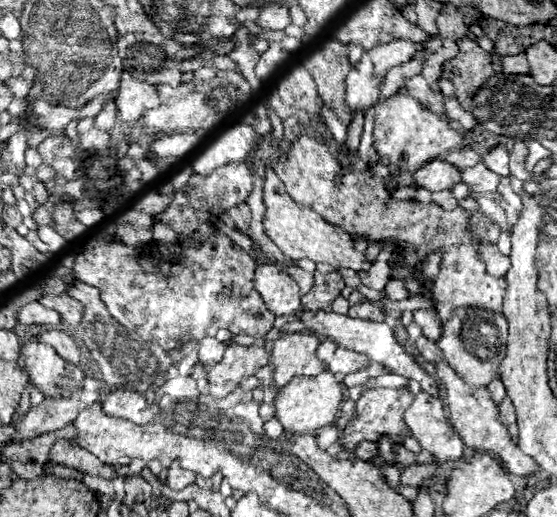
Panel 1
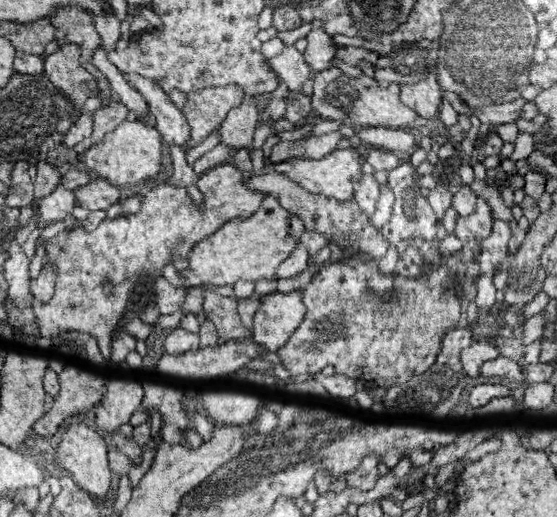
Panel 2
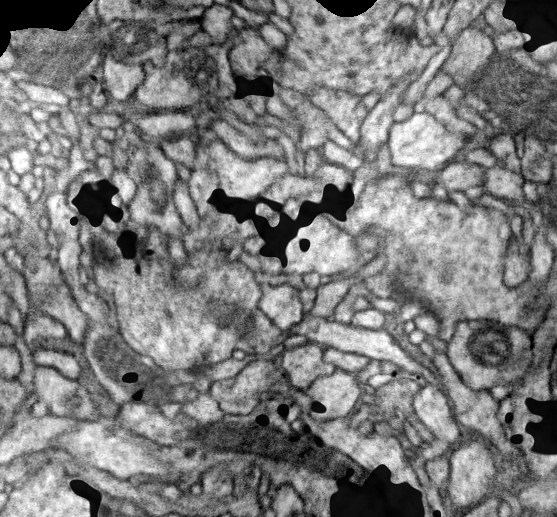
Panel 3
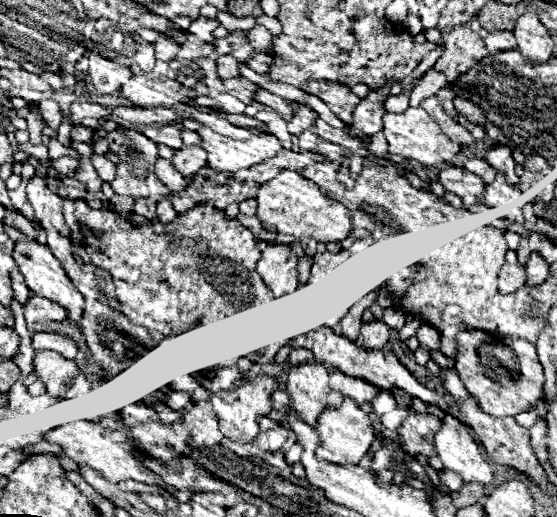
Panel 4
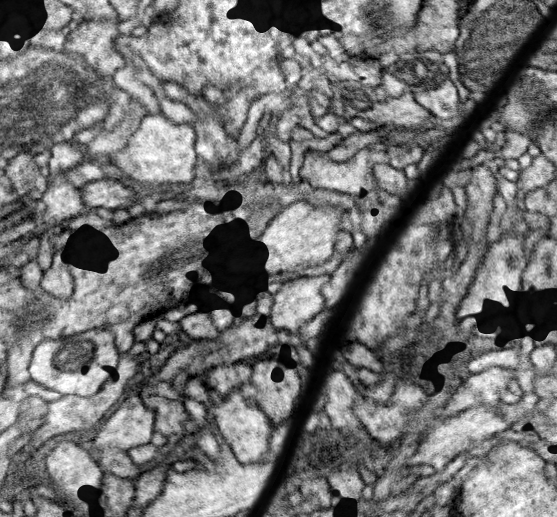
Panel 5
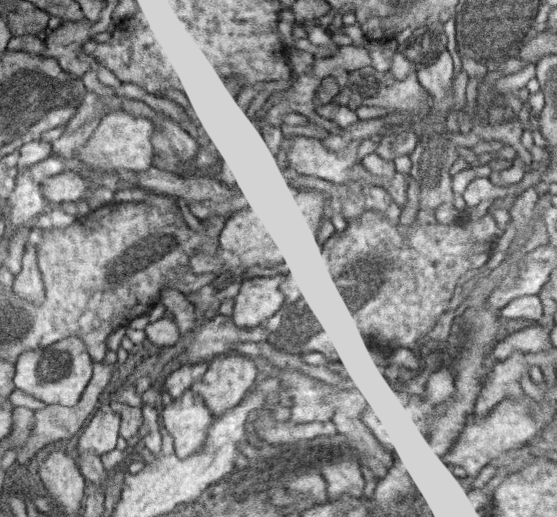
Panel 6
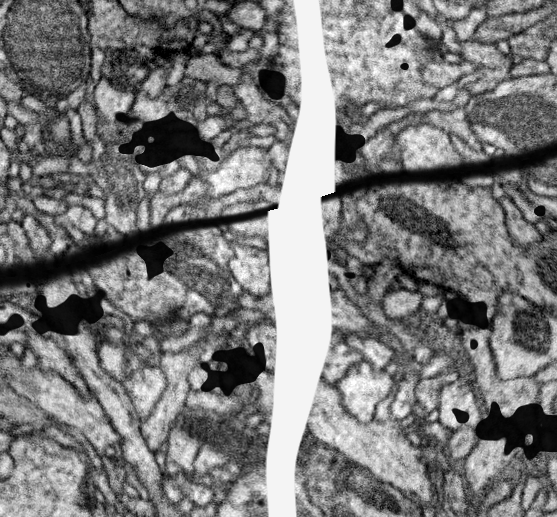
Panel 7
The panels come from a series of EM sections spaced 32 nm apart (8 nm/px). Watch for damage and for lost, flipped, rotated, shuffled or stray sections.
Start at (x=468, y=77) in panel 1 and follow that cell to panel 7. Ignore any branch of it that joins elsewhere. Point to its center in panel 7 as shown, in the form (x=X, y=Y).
(x=497, y=65)

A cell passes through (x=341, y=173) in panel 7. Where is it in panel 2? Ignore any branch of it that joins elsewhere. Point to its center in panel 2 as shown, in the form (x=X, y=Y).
(x=241, y=159)

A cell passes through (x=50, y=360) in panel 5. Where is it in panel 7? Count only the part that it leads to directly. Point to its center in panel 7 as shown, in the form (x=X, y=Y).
(x=525, y=343)

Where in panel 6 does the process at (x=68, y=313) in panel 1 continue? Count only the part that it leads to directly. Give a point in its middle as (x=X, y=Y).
(x=543, y=259)

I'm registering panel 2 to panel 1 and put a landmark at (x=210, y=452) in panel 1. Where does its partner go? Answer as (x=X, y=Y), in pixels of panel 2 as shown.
(x=331, y=455)

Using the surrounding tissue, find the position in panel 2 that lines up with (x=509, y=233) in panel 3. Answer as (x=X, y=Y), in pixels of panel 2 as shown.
(x=49, y=251)

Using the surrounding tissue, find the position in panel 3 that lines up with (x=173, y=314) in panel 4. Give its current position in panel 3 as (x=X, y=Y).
(x=178, y=349)

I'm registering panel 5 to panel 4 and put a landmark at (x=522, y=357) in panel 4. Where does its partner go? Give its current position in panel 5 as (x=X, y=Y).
(x=49, y=352)

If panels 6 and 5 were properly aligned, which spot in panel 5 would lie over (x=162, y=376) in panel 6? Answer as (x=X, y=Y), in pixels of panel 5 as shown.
(x=204, y=369)

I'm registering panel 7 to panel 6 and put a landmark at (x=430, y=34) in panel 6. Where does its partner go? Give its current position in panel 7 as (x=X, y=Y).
(x=118, y=59)

